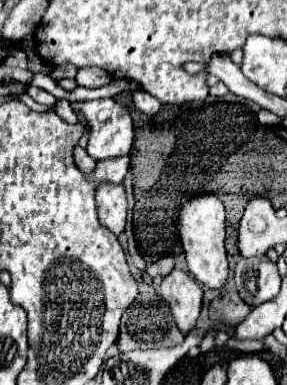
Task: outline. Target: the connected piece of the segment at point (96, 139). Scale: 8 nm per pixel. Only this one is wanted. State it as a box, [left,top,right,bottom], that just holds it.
[71,98,135,160]

